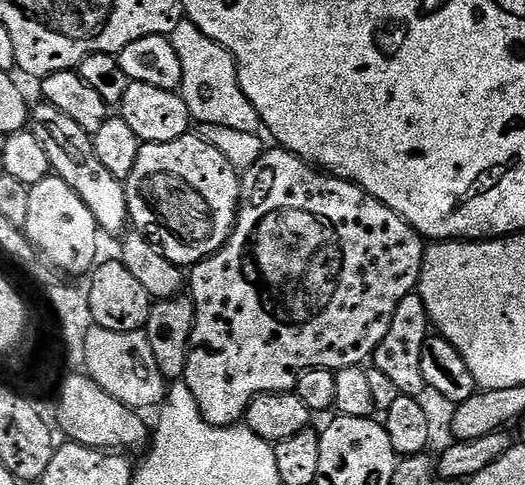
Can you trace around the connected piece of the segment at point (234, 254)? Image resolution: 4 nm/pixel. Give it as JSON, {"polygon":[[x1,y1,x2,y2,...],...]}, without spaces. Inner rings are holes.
{"polygon":[[264,150,260,159,242,172,239,214,235,217,235,228,227,238,227,244,215,255,202,259,189,271,189,297,195,302,195,328,182,382,186,383,189,393,193,393,193,401,197,401,201,417,214,427,236,426,246,416,248,405,258,395,270,391,294,392,295,382,303,371,324,367,337,372,346,367,366,364,374,356,377,345,381,345,385,333,389,333,389,325,393,325,393,313,397,313,397,305,401,305,401,301,405,301,405,297,418,288,419,274,423,268,423,236,416,233,409,221,393,213,389,205,381,205,377,197,365,193,365,189,361,189,356,183,324,173,291,151,274,150]]}

